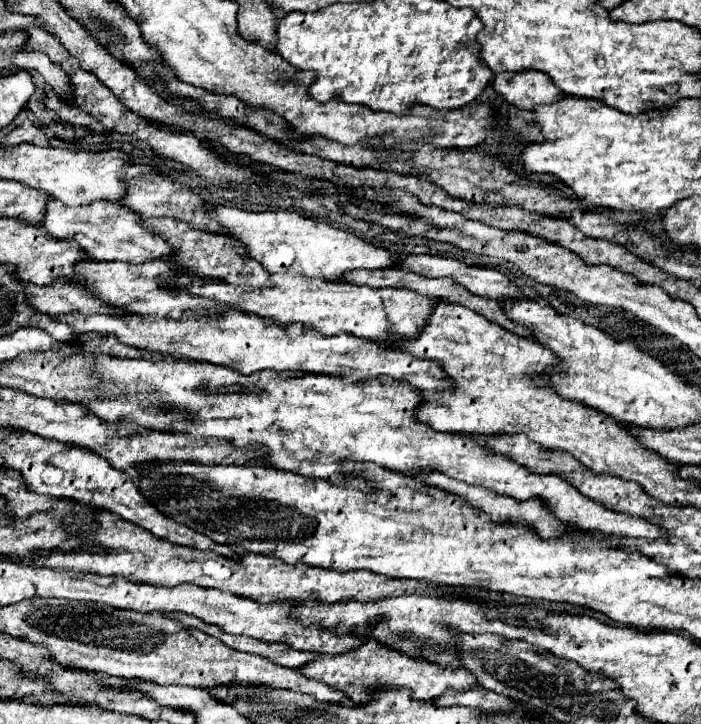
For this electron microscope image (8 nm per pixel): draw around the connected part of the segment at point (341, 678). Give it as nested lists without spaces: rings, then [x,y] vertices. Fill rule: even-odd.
[[[368,638],[368,642],[364,642],[358,650],[350,650],[350,652],[334,656],[334,658],[320,654],[320,658],[316,658],[308,666],[300,668],[300,672],[308,678],[320,680],[320,682],[344,692],[356,704],[370,702],[374,690],[384,688],[384,686],[410,688],[412,696],[416,696],[418,700],[434,700],[438,696],[442,696],[446,690],[466,692],[470,688],[480,686],[476,676],[472,676],[472,672],[462,666],[460,666],[460,670],[448,670],[448,668],[436,666],[434,662],[424,662],[424,660],[412,658],[408,654],[388,650],[388,646],[380,646],[380,642],[376,642],[374,638]]]

